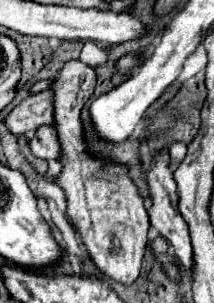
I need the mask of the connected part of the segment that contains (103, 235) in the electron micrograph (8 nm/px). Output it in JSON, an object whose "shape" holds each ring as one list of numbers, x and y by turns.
{"shape":[[71,60,53,80,55,92,55,128,61,142,63,170,57,176,57,184,65,192,67,218,79,232,89,256,107,276,121,284,133,284,141,270,141,258,147,246,149,216,143,206,143,196,137,184,129,178,129,168,119,162,101,160,87,152,85,130,81,110,89,102,95,90,95,68,81,60]]}

